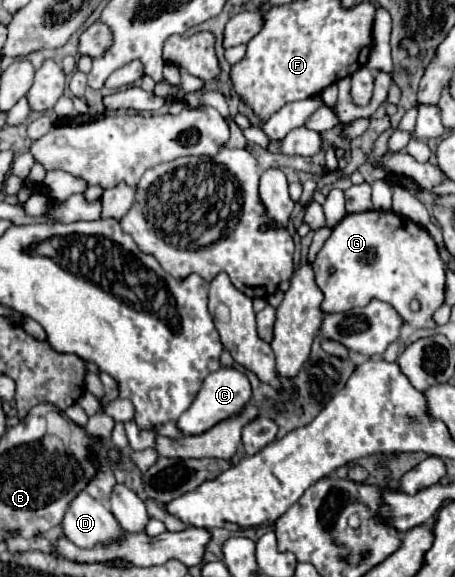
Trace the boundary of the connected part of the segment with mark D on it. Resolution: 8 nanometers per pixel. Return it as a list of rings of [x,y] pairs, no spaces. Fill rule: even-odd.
[[[85,490],[69,504],[61,528],[63,534],[81,548],[93,548],[97,542],[109,542],[123,534],[111,510]]]

